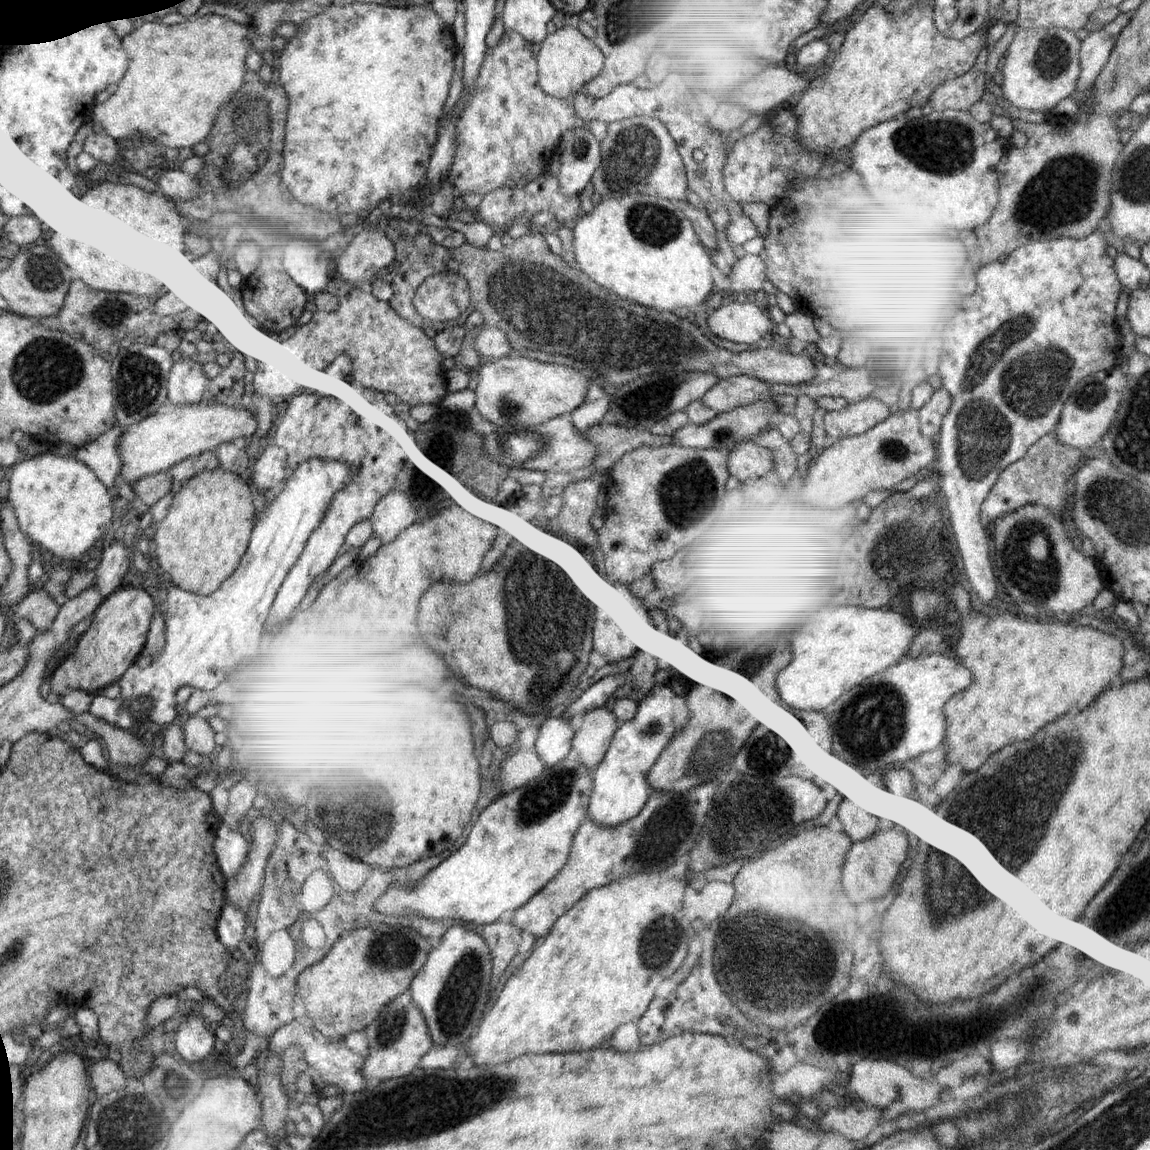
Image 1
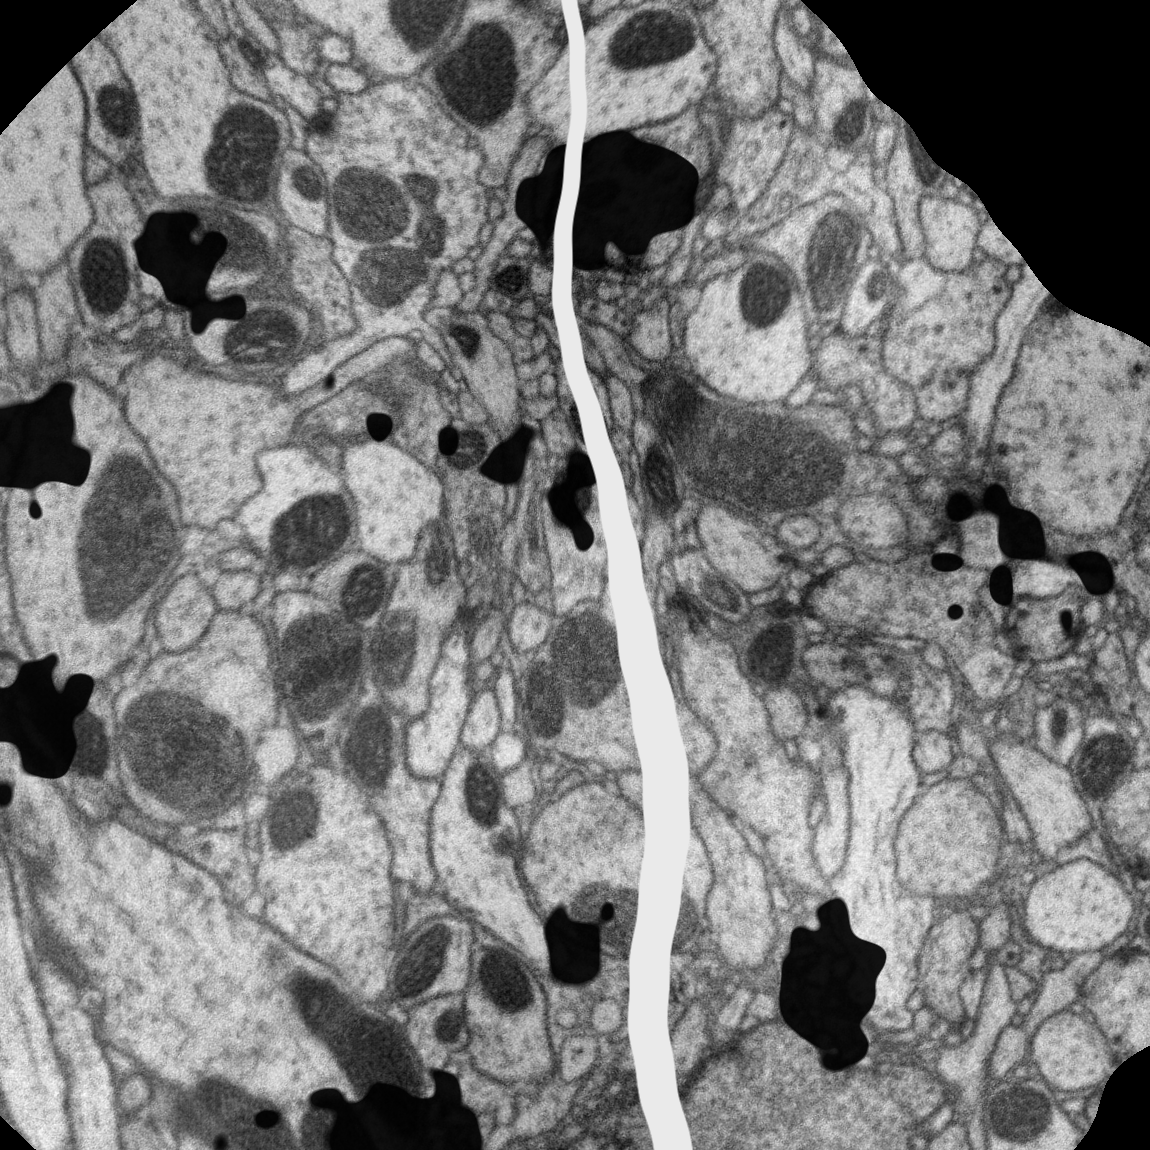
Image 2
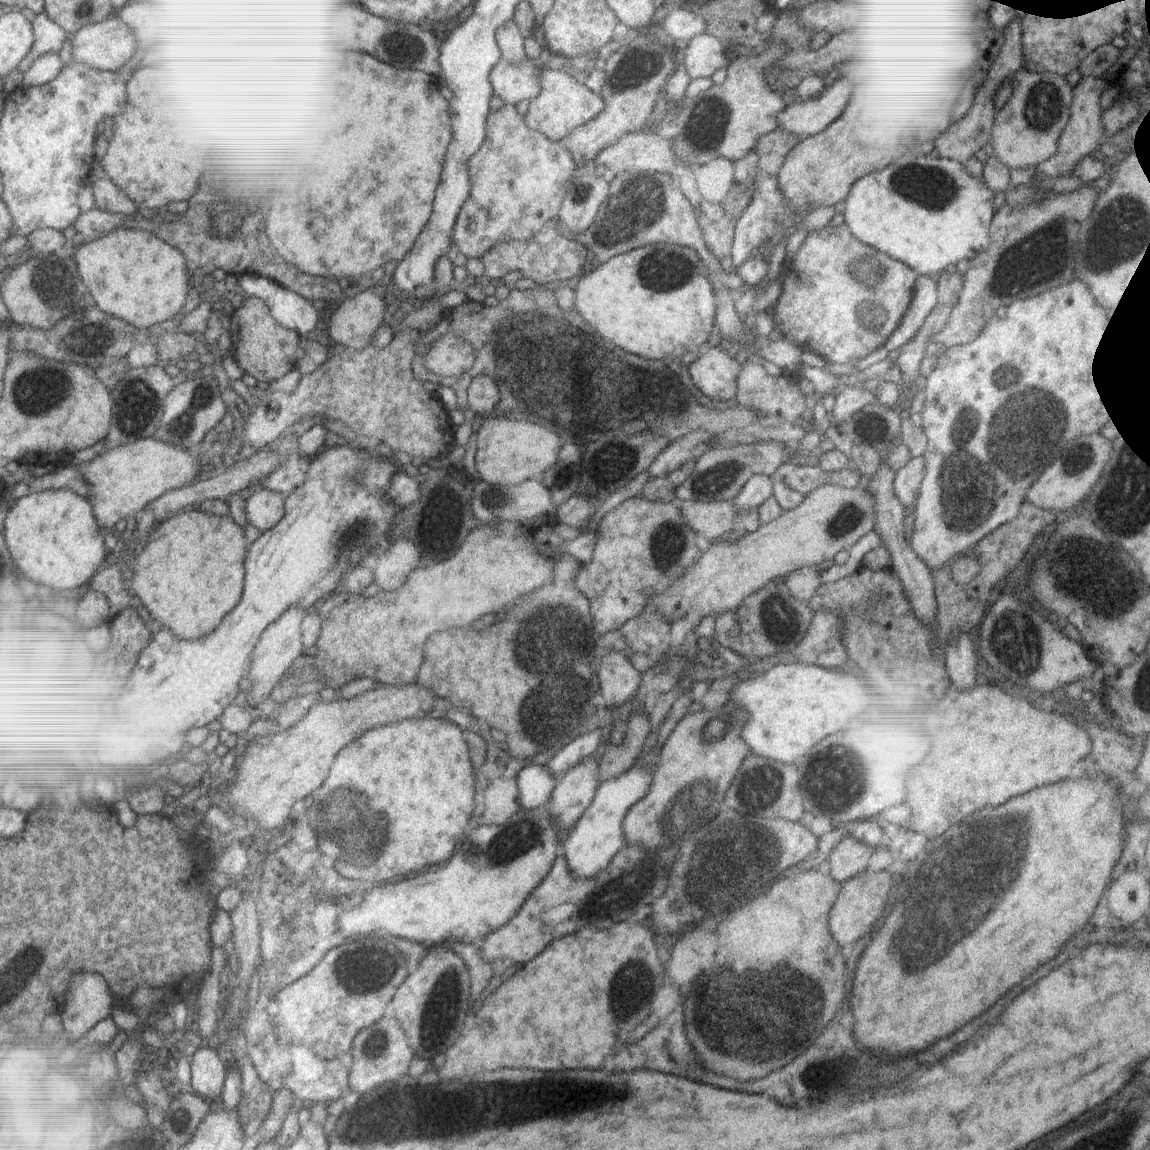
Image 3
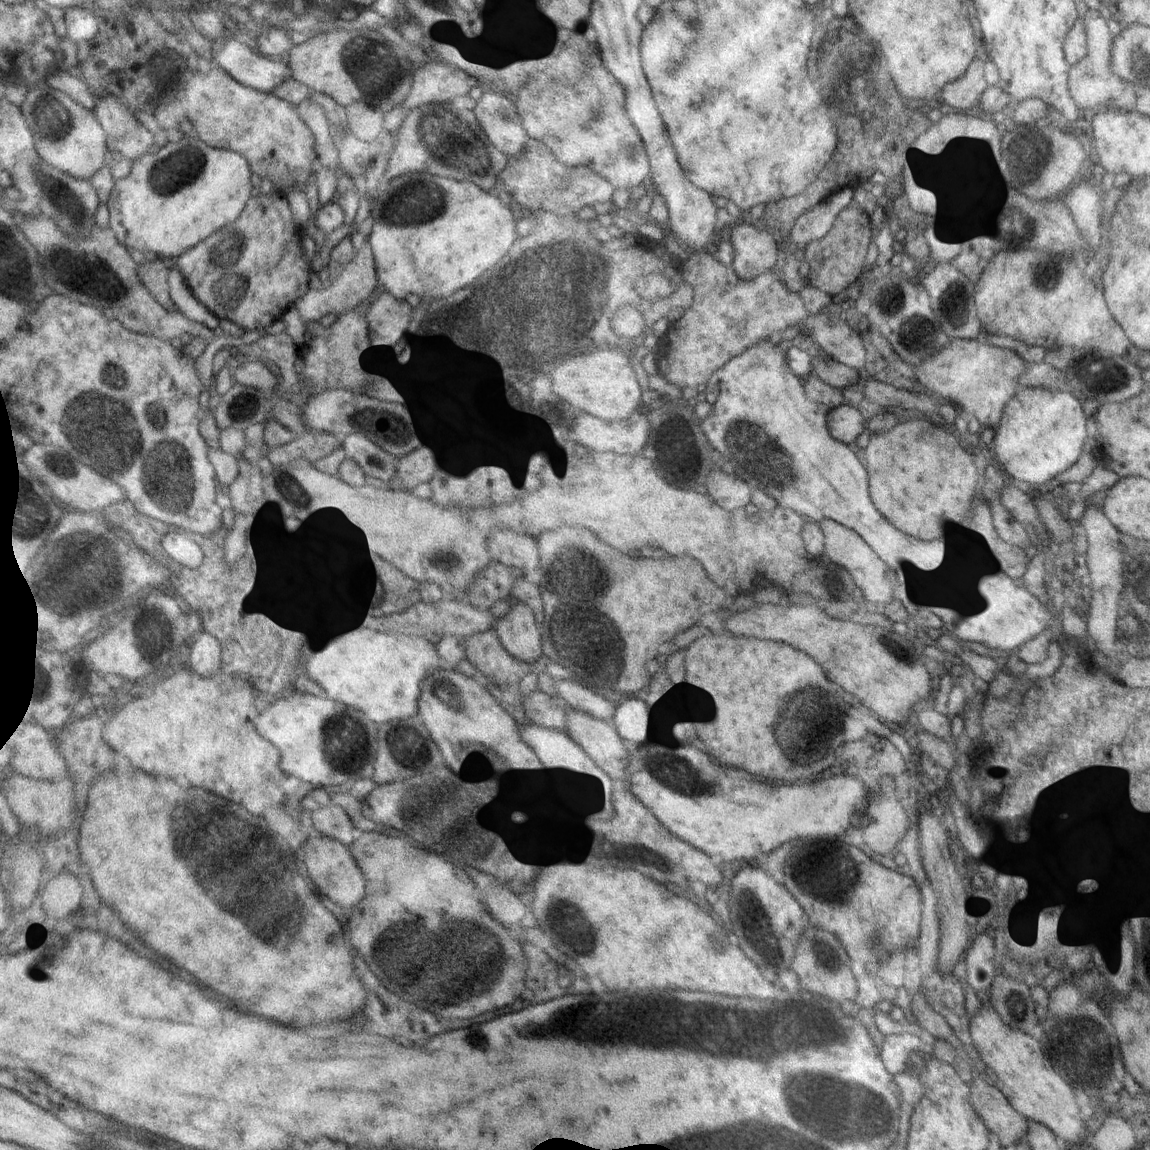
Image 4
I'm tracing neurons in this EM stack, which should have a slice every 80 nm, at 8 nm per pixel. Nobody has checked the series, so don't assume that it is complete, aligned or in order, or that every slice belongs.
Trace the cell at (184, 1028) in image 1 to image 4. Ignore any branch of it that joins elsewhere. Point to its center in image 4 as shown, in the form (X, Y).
(980, 959)

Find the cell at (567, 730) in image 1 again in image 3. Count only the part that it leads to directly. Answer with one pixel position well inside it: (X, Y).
(535, 784)

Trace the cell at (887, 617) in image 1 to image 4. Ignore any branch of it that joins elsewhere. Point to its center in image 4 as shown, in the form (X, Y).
(379, 675)

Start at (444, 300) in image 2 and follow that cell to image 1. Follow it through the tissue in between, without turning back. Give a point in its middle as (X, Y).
(931, 417)

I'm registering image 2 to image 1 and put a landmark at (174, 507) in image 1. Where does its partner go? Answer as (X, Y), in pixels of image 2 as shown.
(989, 833)

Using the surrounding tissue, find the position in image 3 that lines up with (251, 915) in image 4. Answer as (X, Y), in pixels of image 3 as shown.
(938, 943)

